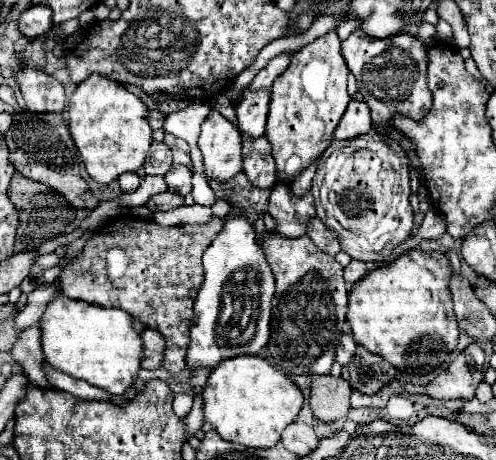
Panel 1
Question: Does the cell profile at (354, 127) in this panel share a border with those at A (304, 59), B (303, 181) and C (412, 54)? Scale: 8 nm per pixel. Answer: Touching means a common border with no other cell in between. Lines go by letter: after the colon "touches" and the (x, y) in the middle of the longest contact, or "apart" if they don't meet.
A: touches (340, 119)
B: apart
C: touches (369, 114)

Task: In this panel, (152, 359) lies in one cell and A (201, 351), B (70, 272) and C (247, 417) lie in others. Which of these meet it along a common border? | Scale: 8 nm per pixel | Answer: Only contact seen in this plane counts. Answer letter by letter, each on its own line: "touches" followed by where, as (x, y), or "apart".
A: apart
B: touches (164, 339)
C: apart

